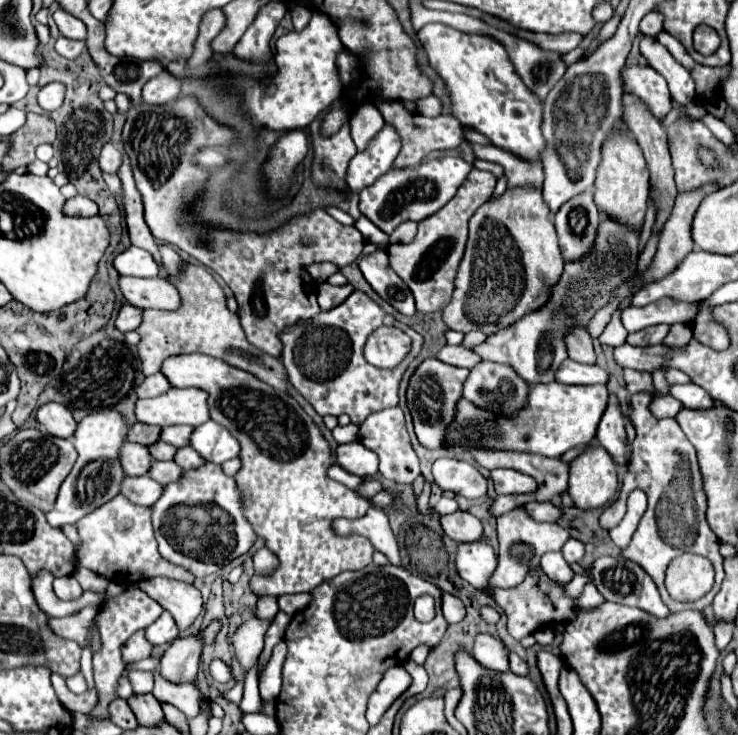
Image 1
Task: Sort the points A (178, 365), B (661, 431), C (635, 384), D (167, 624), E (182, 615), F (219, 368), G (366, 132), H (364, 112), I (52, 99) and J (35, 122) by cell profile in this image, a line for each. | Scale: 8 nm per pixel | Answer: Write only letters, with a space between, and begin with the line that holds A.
A F
B
C
D
E
G H
I
J

